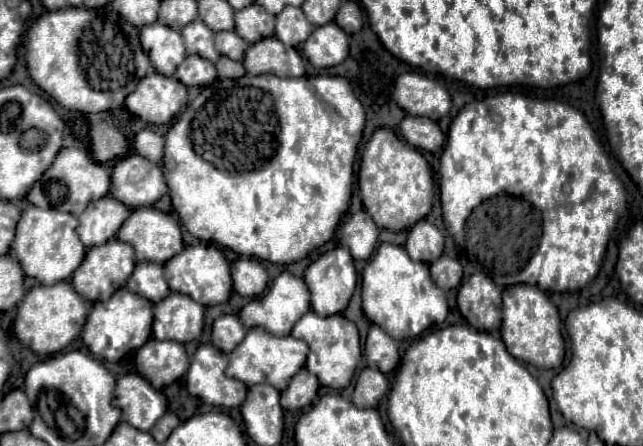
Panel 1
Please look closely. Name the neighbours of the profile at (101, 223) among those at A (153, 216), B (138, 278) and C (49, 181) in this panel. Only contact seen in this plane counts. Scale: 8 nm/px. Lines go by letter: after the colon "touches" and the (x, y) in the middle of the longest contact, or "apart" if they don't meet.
A: touches (123, 223)
B: apart
C: touches (90, 201)

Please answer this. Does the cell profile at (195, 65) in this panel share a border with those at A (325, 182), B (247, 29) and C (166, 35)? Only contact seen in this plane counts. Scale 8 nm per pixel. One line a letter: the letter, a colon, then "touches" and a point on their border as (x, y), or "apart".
A: touches (209, 84)
B: apart
C: touches (178, 65)

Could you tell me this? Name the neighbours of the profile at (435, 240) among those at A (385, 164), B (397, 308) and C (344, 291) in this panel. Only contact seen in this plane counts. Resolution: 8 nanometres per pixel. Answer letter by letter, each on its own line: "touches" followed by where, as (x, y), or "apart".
A: touches (415, 223)
B: touches (414, 259)
C: apart

